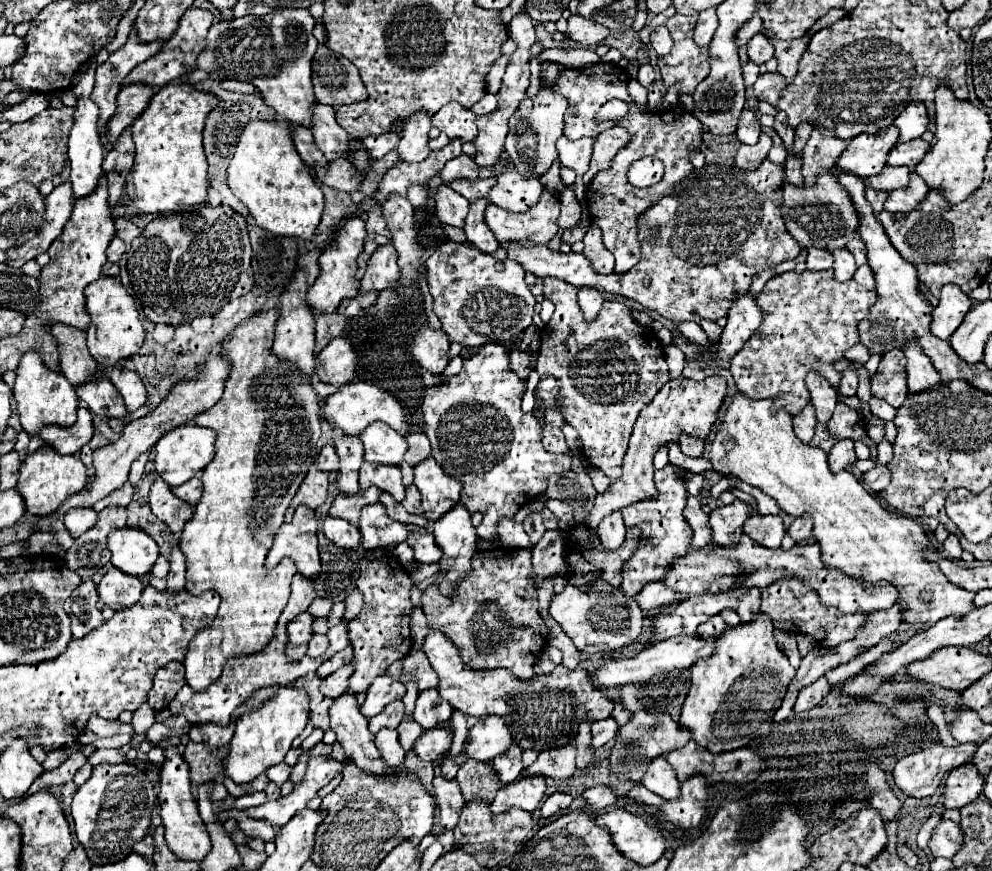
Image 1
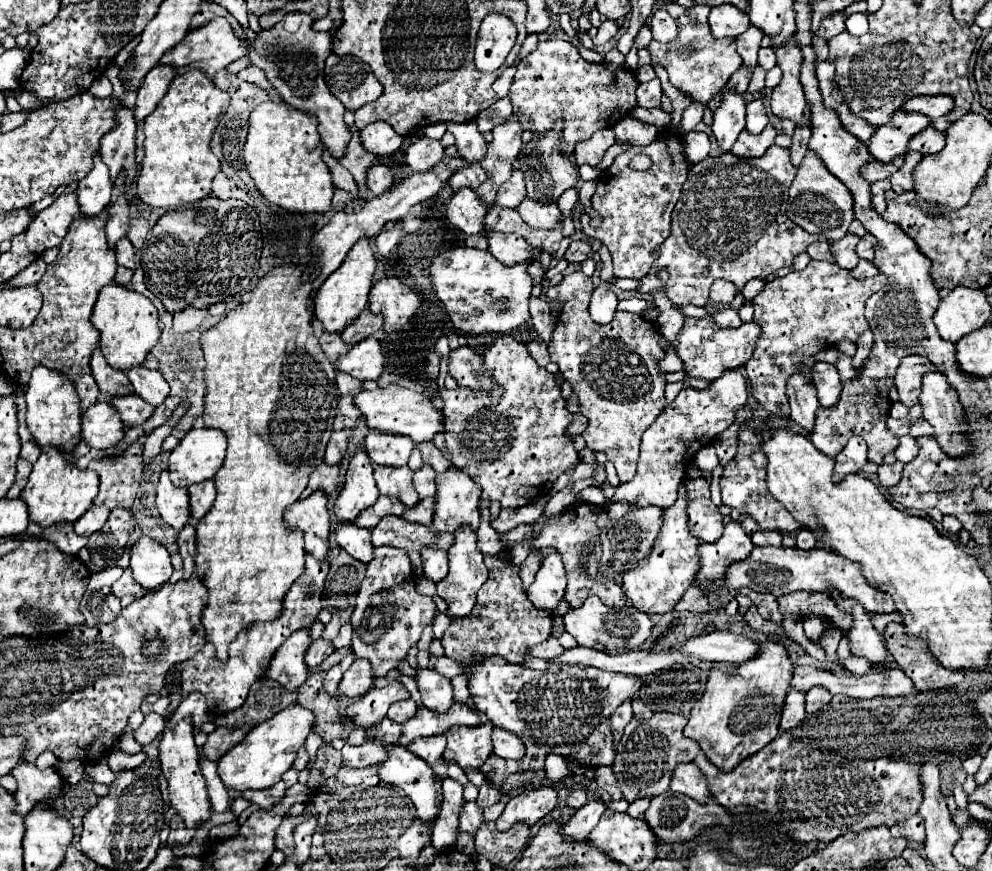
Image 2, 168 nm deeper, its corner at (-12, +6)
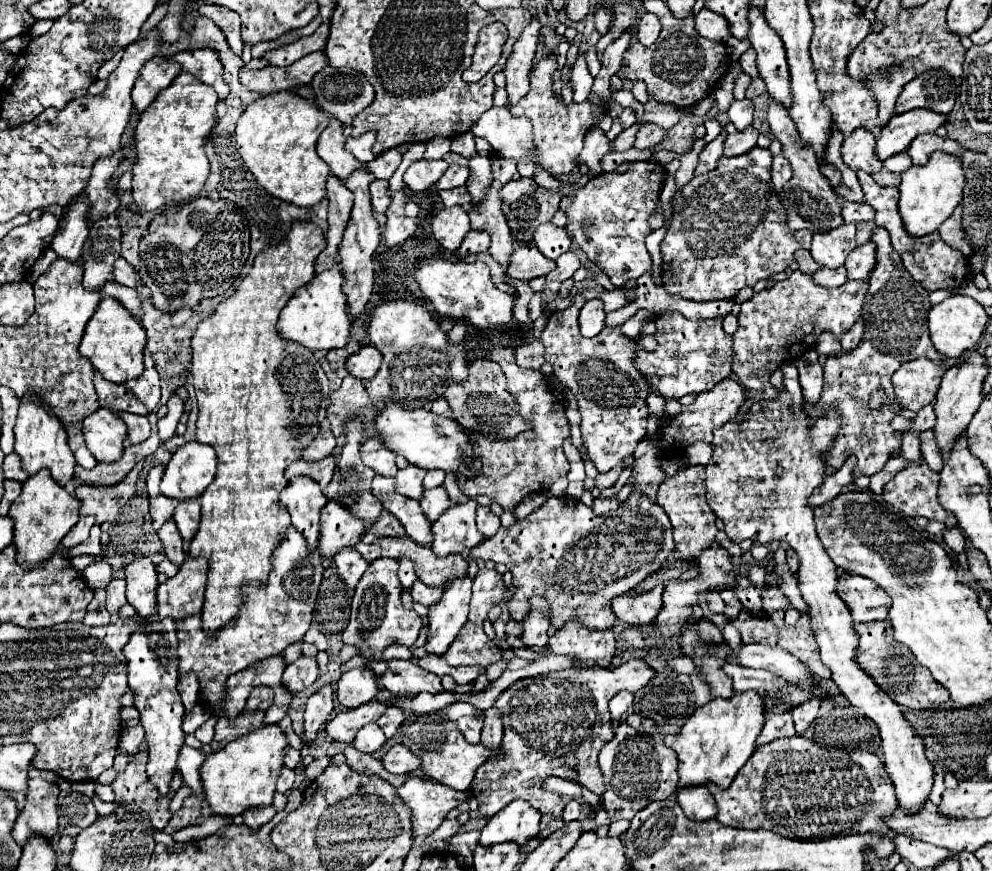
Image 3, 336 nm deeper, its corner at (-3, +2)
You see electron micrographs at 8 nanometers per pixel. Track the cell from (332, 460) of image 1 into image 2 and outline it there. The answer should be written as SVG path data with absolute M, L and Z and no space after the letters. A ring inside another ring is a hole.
M334 431L332 437L330 437L330 441L328 441L324 461L326 461L328 465L338 465L338 463L342 461L344 453L346 453L346 445L348 445L348 441L346 441L344 431Z

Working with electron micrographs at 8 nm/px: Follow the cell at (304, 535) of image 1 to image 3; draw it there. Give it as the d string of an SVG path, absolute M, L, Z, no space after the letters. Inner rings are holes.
M295 477L281 491L281 503L287 507L293 527L307 539L309 549L317 549L319 513L325 501L327 497L311 477Z

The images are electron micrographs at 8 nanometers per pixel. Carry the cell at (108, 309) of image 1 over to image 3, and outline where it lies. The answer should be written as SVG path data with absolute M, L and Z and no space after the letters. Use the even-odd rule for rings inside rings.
M111 297L101 299L95 315L87 323L79 353L91 361L91 365L111 383L125 383L143 373L143 349L145 349L145 329L141 323L117 301Z

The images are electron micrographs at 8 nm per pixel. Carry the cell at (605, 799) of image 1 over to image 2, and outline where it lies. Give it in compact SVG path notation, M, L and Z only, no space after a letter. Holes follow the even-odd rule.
M588 799L588 803L584 807L580 807L572 817L570 821L564 825L564 831L568 837L576 839L576 841L582 841L588 837L588 833L598 825L602 813L606 811L606 805L602 799Z

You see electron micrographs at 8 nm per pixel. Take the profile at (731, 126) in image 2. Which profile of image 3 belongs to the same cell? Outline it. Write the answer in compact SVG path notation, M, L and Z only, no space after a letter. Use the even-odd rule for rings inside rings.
M725 131L717 137L717 141L705 145L705 149L703 149L701 155L699 155L699 163L697 163L695 175L701 175L701 173L707 173L707 171L713 171L713 169L717 167L717 161L719 161L721 155L723 155L723 141L725 141Z

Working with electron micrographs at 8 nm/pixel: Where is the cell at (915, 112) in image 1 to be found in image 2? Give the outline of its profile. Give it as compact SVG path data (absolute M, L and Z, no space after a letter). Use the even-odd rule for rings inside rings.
M918 95L918 97L912 97L910 101L906 101L906 105L902 105L902 109L908 113L926 115L930 119L930 123L934 123L938 117L946 115L952 107L954 107L954 101L948 95L934 95L934 97Z

